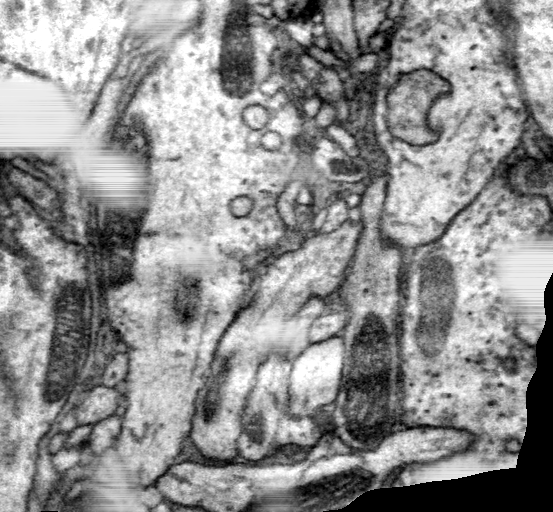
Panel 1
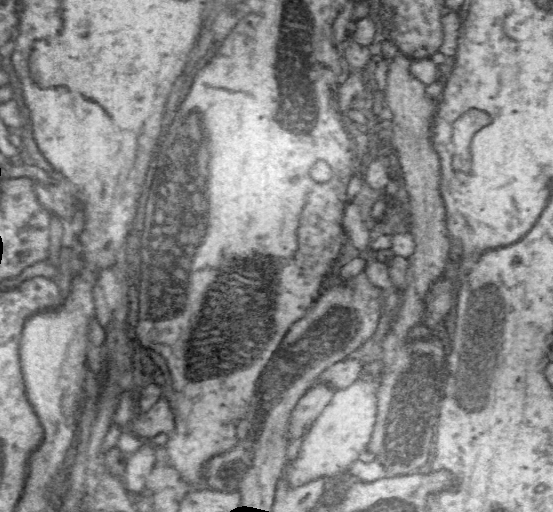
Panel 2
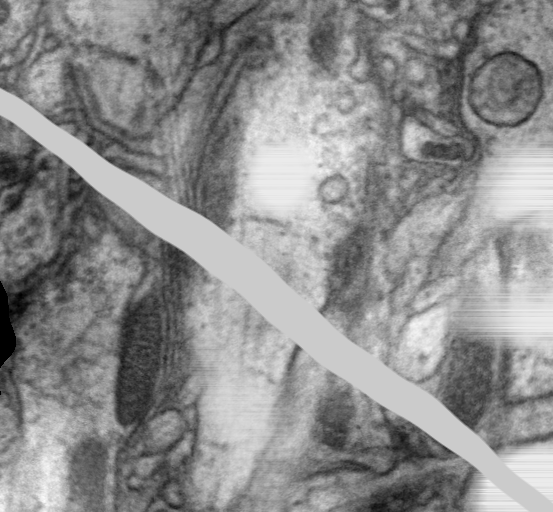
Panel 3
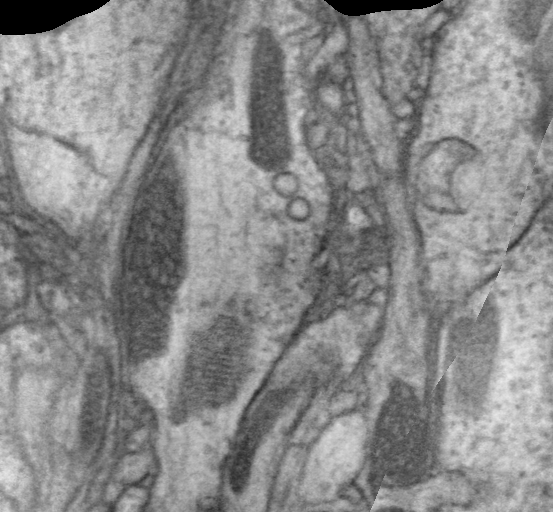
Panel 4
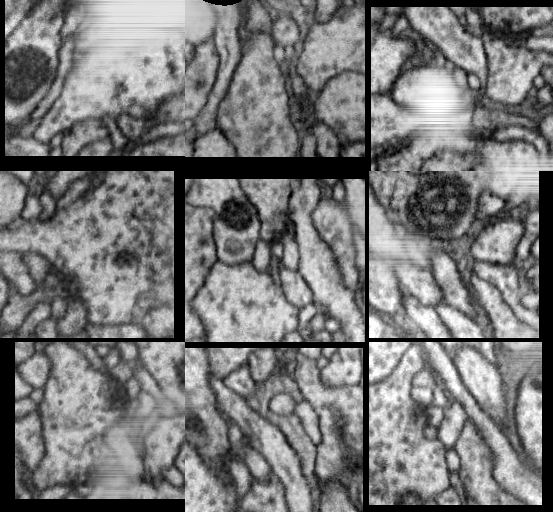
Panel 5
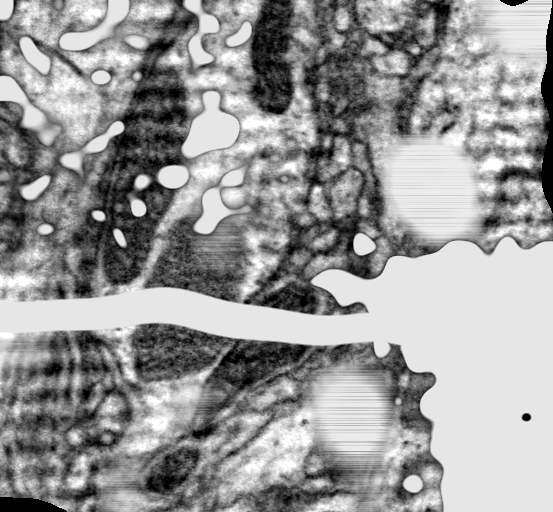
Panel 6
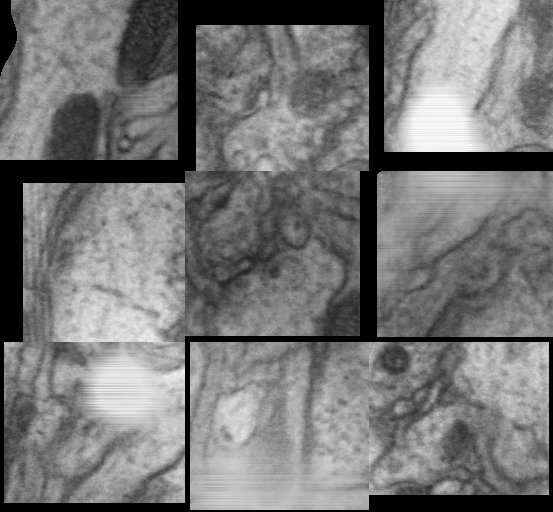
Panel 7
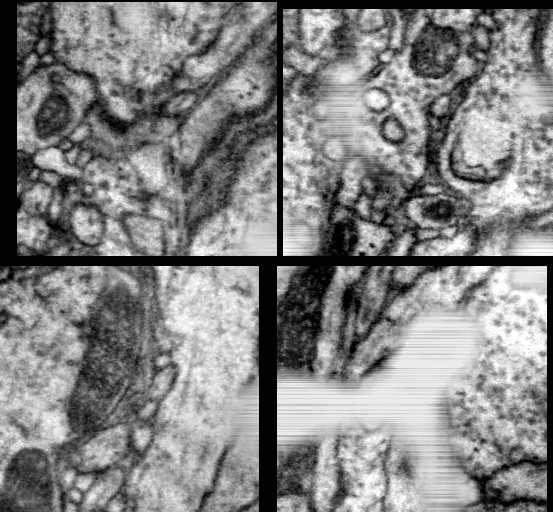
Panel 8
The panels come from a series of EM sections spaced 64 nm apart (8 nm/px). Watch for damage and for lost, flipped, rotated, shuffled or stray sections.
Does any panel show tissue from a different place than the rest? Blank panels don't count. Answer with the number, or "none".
5

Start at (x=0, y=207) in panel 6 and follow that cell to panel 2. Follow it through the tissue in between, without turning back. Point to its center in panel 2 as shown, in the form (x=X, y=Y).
(x=13, y=234)

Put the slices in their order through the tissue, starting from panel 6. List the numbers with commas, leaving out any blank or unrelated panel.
6, 2, 4, 1, 3, 7, 8

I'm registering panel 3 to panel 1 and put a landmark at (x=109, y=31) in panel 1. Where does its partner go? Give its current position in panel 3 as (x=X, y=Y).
(x=200, y=11)

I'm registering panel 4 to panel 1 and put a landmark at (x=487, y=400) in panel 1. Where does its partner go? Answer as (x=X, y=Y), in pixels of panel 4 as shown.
(x=527, y=444)

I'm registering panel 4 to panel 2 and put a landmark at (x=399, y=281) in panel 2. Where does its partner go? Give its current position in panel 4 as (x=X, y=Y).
(x=379, y=315)

